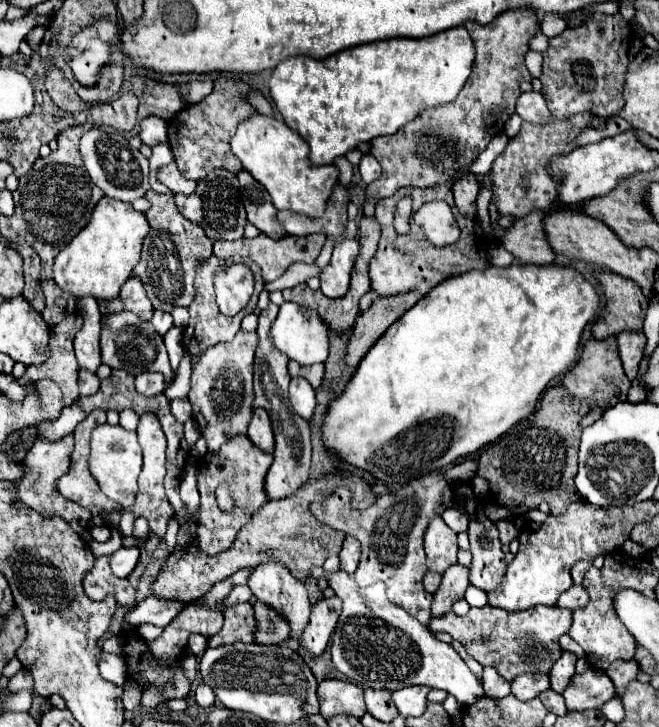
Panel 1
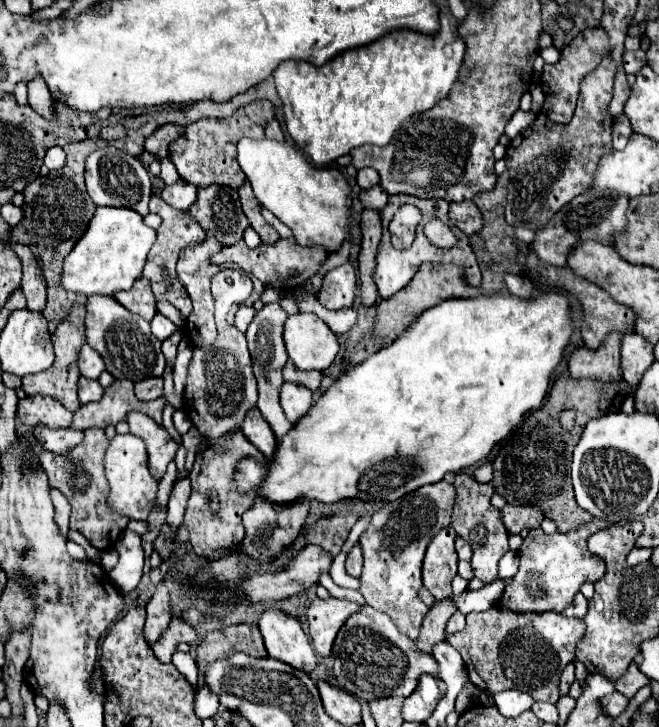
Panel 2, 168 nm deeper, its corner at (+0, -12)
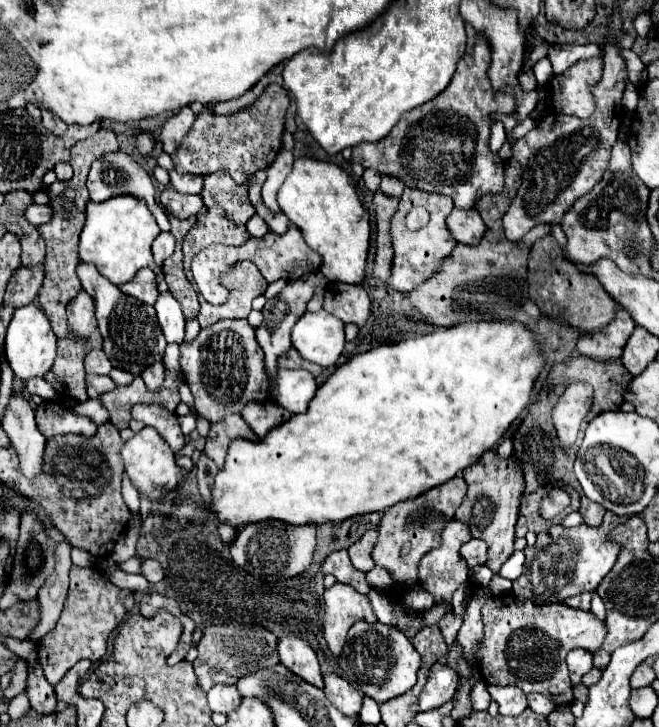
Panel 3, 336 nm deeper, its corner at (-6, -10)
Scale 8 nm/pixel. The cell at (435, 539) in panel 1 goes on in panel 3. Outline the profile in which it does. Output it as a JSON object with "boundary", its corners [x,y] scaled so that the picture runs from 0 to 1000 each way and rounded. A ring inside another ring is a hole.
{"boundary":[[[683,715],[671,732],[671,751],[665,757],[649,759],[634,773],[634,801],[640,809],[646,809],[646,814],[653,814],[659,820],[659,831],[683,831],[692,809],[710,798],[710,779],[707,779],[704,768],[698,765],[698,751],[707,748],[713,740],[716,740],[713,726],[704,718]]]}

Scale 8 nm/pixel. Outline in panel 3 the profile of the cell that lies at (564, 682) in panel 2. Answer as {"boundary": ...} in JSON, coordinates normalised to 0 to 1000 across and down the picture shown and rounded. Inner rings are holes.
{"boundary":[[[871,891],[859,902],[859,913],[865,922],[865,935],[868,941],[880,941],[880,933],[898,922],[898,897],[889,897],[883,891]]]}

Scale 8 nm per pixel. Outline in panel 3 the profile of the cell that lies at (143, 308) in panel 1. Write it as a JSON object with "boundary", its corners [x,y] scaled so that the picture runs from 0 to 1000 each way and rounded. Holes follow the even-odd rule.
{"boundary":[[[215,369],[197,388],[185,391],[182,399],[188,404],[197,404],[222,418],[234,418],[240,410],[240,399],[237,399],[237,385],[234,385],[234,374],[228,369]]]}

